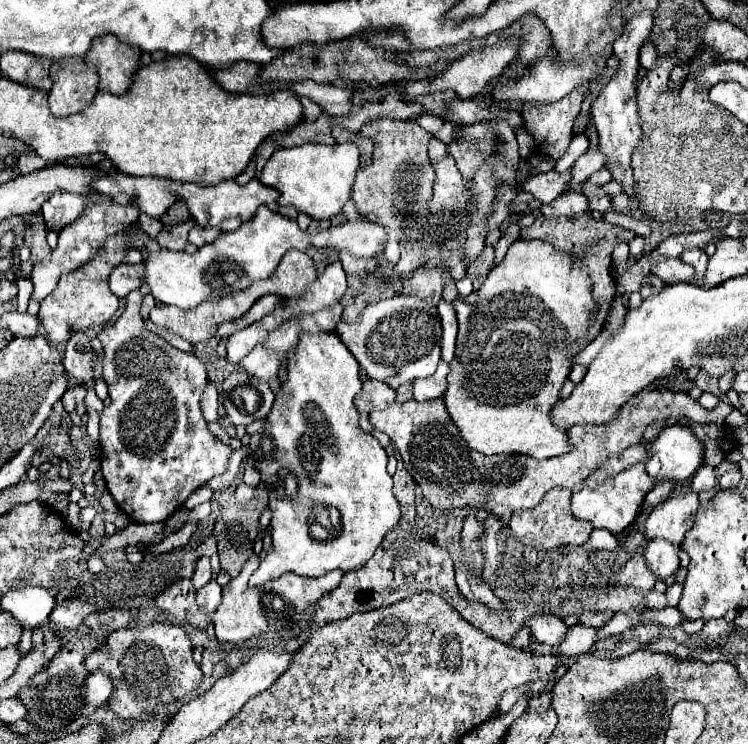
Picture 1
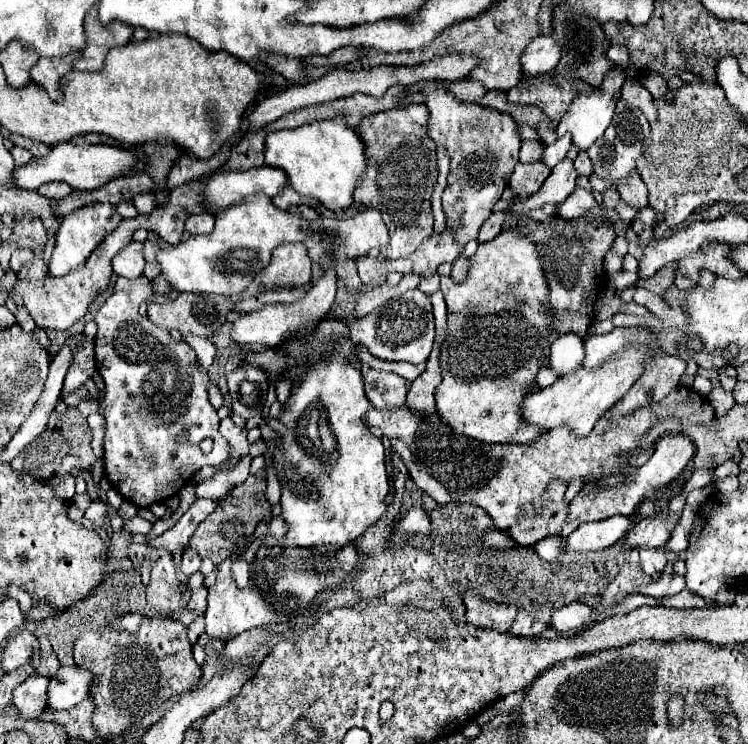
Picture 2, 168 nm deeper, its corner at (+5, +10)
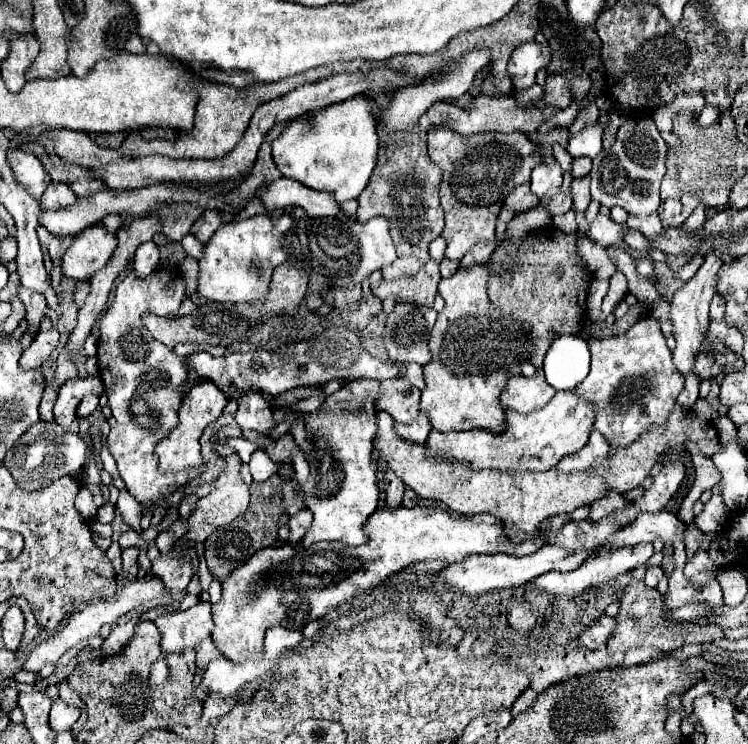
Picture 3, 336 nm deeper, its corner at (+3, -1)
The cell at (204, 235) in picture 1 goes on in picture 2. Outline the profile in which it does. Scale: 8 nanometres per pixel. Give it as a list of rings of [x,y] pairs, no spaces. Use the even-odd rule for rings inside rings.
[[[209,212],[193,214],[193,216],[187,218],[185,228],[187,228],[191,234],[207,234],[207,232],[213,230],[213,222],[215,222],[215,216],[209,214]]]

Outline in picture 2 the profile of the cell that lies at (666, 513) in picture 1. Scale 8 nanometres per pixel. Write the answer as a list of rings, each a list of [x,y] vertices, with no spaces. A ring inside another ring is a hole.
[[[655,514],[653,518],[645,518],[645,520],[639,520],[631,532],[627,534],[623,546],[627,548],[661,548],[667,544],[667,540],[671,538],[671,532],[677,524],[677,516],[675,516],[675,522],[669,518],[669,514]]]

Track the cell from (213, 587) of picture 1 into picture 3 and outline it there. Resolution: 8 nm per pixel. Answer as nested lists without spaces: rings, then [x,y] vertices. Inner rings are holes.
[[[197,603],[187,611],[163,613],[153,623],[163,635],[163,651],[193,649],[201,639],[211,635],[211,603]]]

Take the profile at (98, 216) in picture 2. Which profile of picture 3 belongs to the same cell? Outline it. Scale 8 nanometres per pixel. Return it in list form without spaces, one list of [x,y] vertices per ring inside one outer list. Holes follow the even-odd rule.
[[[103,223],[81,231],[63,255],[61,271],[65,277],[85,281],[105,267],[117,247],[115,233],[109,233]]]

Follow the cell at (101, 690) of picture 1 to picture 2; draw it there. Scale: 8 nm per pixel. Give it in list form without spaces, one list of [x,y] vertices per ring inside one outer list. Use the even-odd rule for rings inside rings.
[[[63,666],[57,676],[51,678],[47,690],[47,706],[51,710],[67,710],[79,704],[85,696],[89,696],[89,686],[93,682],[93,674],[79,666]]]

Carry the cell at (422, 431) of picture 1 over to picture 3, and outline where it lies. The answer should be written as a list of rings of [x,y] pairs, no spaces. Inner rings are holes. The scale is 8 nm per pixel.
[[[675,404],[665,425],[655,427],[645,431],[635,443],[625,445],[625,447],[611,447],[609,459],[601,467],[591,467],[589,471],[583,473],[561,473],[555,467],[539,473],[539,471],[523,471],[523,473],[509,473],[509,471],[497,471],[497,469],[481,469],[475,471],[463,463],[451,463],[447,459],[437,459],[437,457],[427,457],[427,447],[419,443],[409,443],[401,439],[395,433],[393,419],[387,413],[377,415],[377,435],[375,435],[375,449],[381,453],[381,459],[387,461],[389,469],[407,485],[411,487],[419,497],[423,499],[433,499],[441,501],[447,505],[451,511],[459,515],[481,515],[481,513],[493,513],[501,519],[505,527],[505,535],[513,541],[523,541],[523,539],[533,539],[539,535],[539,523],[543,519],[549,519],[559,513],[571,513],[581,505],[589,505],[595,499],[601,499],[607,491],[617,491],[625,493],[643,483],[643,479],[649,475],[651,467],[663,455],[674,454],[674,459],[684,460],[688,473],[695,473],[691,455],[686,451],[685,442],[691,440],[690,436],[694,432],[701,432],[701,443],[695,442],[701,455],[711,457],[720,451],[721,443],[716,429],[710,424],[701,422],[696,426],[693,413]]]

